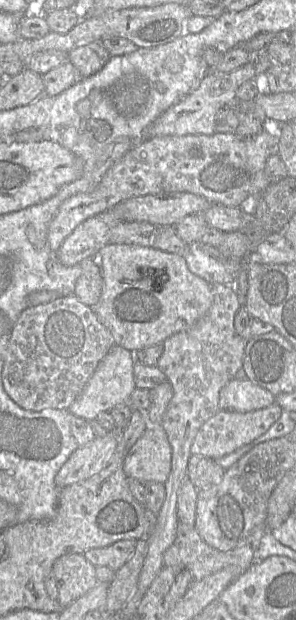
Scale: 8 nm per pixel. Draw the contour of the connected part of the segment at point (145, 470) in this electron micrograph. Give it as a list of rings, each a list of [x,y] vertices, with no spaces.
[[[149,423],[124,460],[128,478],[165,483],[172,468],[172,448],[162,423]]]

